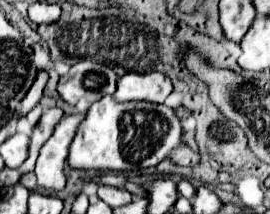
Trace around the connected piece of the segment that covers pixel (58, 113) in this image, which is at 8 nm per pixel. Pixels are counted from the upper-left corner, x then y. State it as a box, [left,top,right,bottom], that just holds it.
[19,108,63,172]

